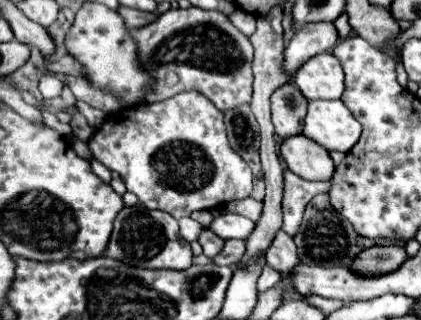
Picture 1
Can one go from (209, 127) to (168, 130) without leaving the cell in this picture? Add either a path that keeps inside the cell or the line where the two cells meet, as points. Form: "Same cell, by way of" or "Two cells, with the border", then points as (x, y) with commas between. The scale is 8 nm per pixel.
Same cell, by way of (203, 118), (192, 129)

